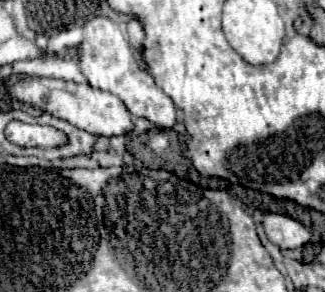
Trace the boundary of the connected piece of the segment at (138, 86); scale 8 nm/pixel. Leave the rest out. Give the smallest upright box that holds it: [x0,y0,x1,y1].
[75,19,175,129]

